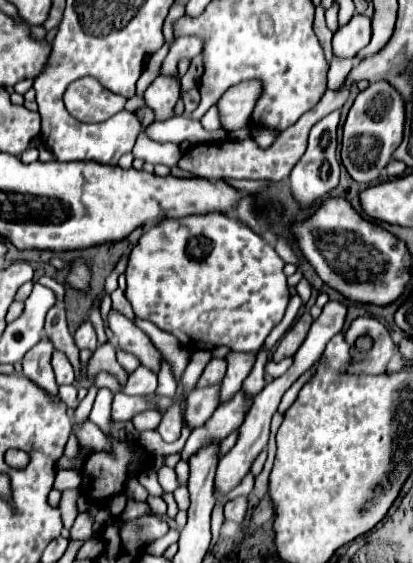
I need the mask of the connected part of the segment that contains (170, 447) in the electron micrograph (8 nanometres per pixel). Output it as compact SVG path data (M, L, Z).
M183 422L183 428L181 428L181 436L174 443L164 443L157 430L150 430L141 433L139 443L150 454L170 455L182 451L187 438L189 438L189 434L191 434L191 428L187 428L187 424Z

